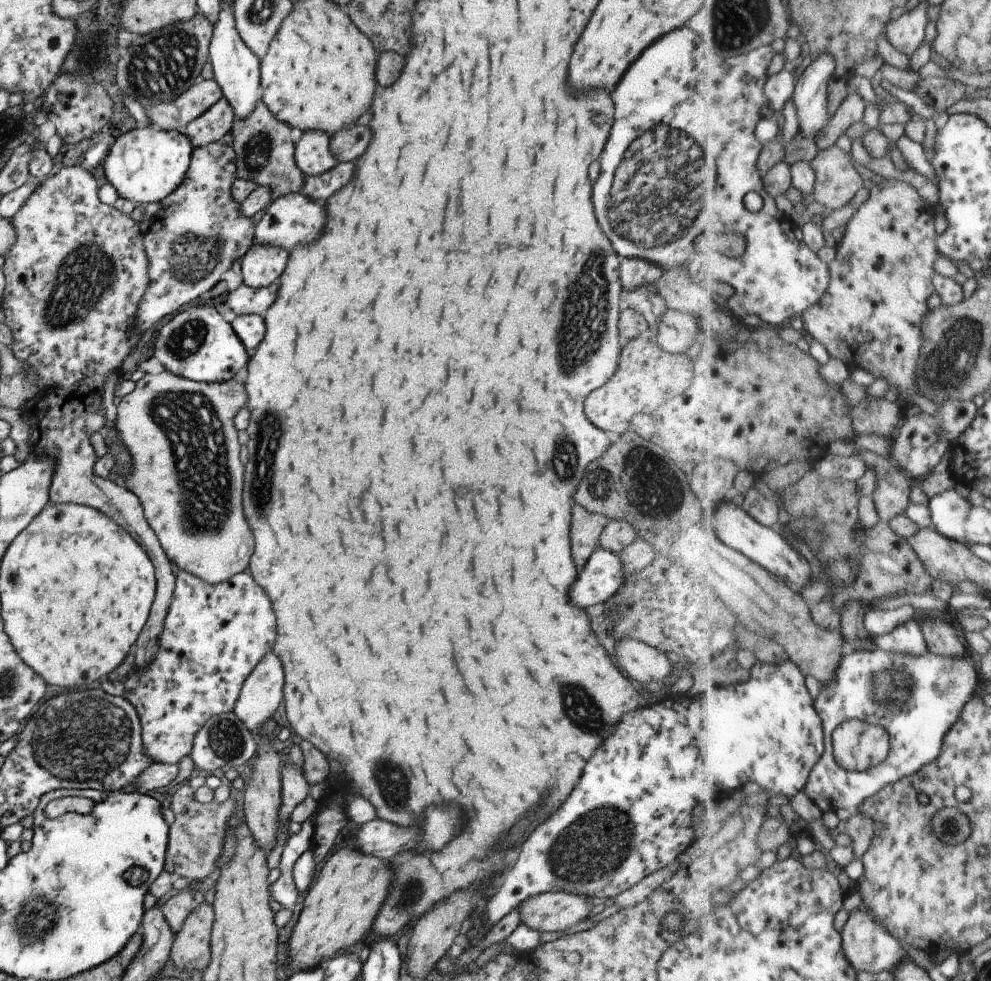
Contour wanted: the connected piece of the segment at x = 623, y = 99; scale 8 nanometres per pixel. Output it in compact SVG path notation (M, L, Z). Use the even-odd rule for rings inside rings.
M688 26L664 34L660 40L652 42L642 51L642 54L632 62L632 68L624 72L624 78L620 78L616 88L612 90L615 106L614 126L610 130L606 148L602 150L600 156L602 172L594 184L594 198L592 198L596 218L598 223L602 224L606 236L612 241L619 256L638 257L659 264L663 272L682 265L689 272L691 288L704 289L719 283L731 283L737 293L724 304L737 319L755 314L763 322L774 326L788 321L801 321L802 315L816 306L828 292L828 287L831 285L831 270L830 264L824 262L808 246L805 239L798 240L795 222L778 208L776 197L768 192L764 174L759 167L759 160L766 145L758 140L756 128L764 118L762 108L766 105L770 108L765 88L766 82L770 80L770 69L777 55L776 50L774 46L766 45L748 54L728 58L718 54L696 56L694 54L696 46L698 46L698 34L692 32ZM656 125L666 125L684 131L700 145L703 159L708 161L714 159L721 169L717 172L718 184L714 188L714 198L704 196L704 222L700 222L698 216L698 222L688 224L688 232L684 232L680 238L660 246L644 248L644 245L636 244L615 231L607 216L607 203L609 204L611 199L611 187L616 169L622 162L627 148ZM750 192L757 192L762 196L764 206L760 211L748 210L746 194Z

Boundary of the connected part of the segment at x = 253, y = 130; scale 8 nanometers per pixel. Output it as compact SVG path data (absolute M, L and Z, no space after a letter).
M257 100L253 111L243 119L234 118L232 148L235 150L237 178L253 180L258 185L268 185L272 190L271 202L288 193L298 193L305 176L296 164L295 148L292 140L292 128L279 121L264 104Z

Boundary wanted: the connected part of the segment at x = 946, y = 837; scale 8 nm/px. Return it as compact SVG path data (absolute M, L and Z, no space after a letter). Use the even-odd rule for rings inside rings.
M944 807L933 820L936 834L948 844L962 844L972 834L971 818L958 807Z

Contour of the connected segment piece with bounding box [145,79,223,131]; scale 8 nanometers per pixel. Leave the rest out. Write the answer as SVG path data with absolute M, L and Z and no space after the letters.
M216 79L199 80L181 95L145 108L151 126L163 131L183 131L189 122L206 112L222 98Z

